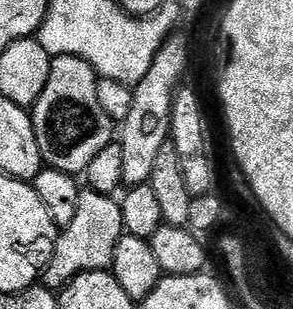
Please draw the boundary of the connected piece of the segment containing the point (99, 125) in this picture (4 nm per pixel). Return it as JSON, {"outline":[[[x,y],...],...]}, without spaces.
{"outline":[[[53,57],[48,86],[44,86],[44,94],[40,94],[32,109],[36,142],[49,167],[71,174],[85,173],[88,162],[92,162],[104,146],[115,143],[115,121],[104,114],[104,106],[100,106],[100,98],[96,98],[99,79],[94,68],[82,58]]]}

